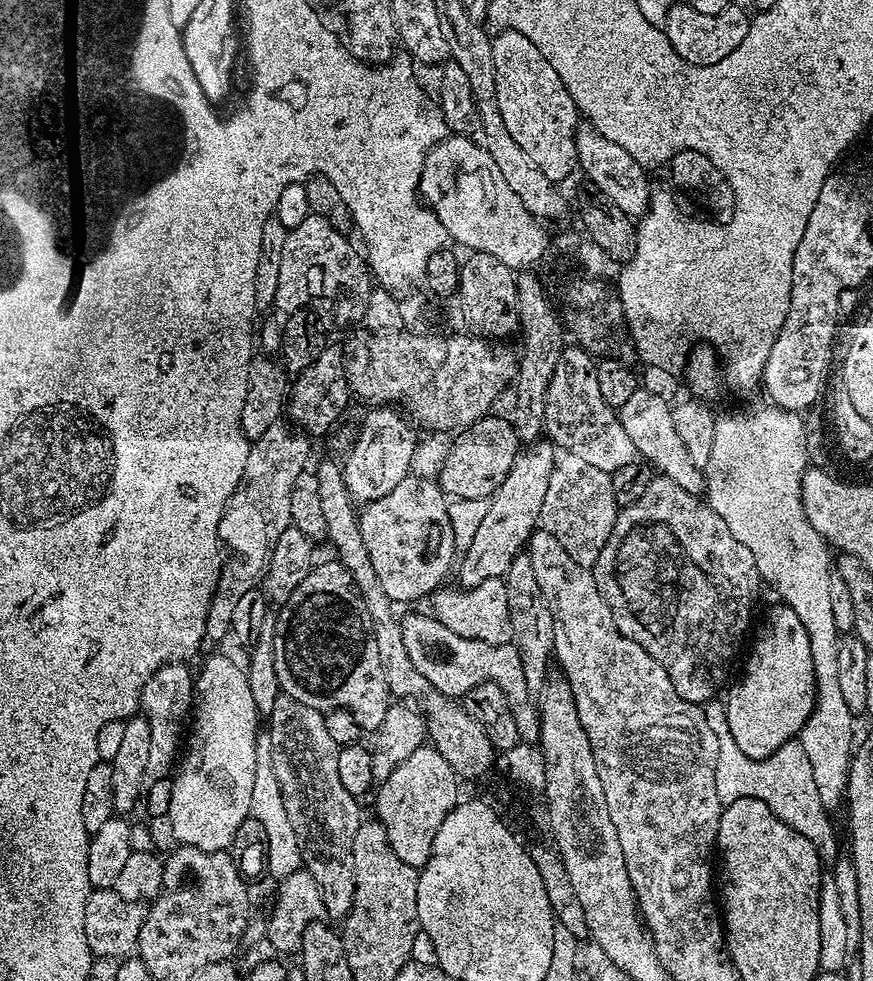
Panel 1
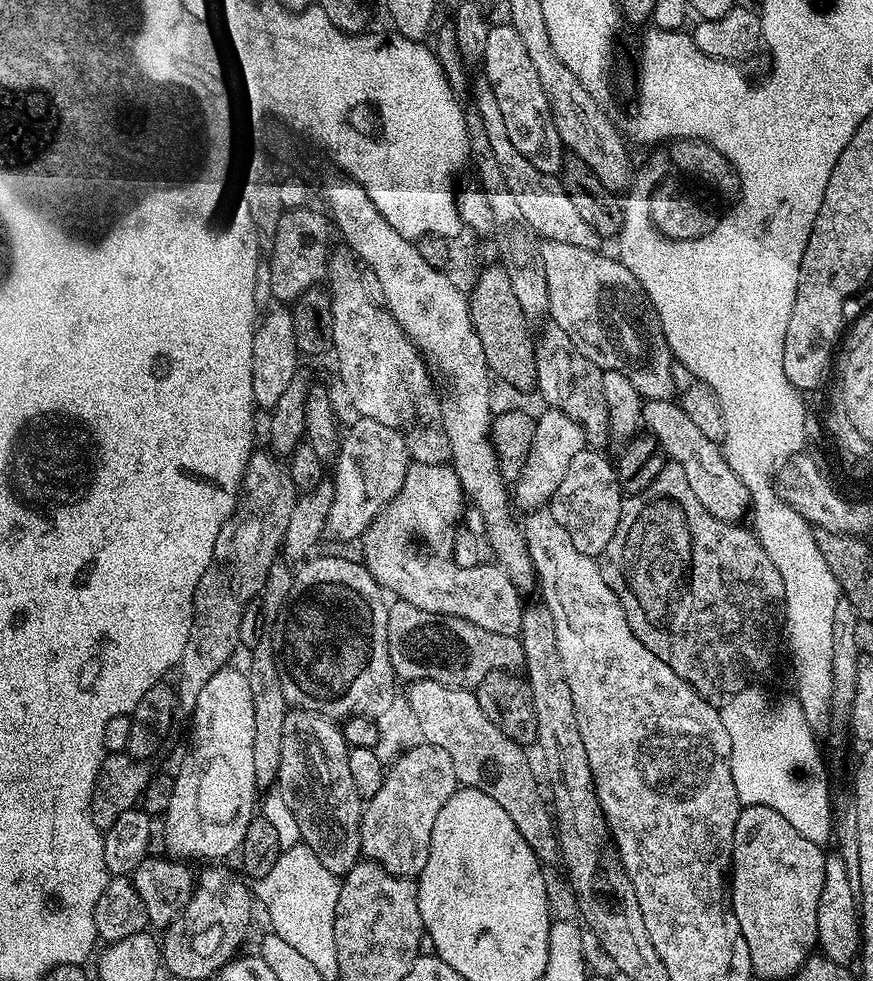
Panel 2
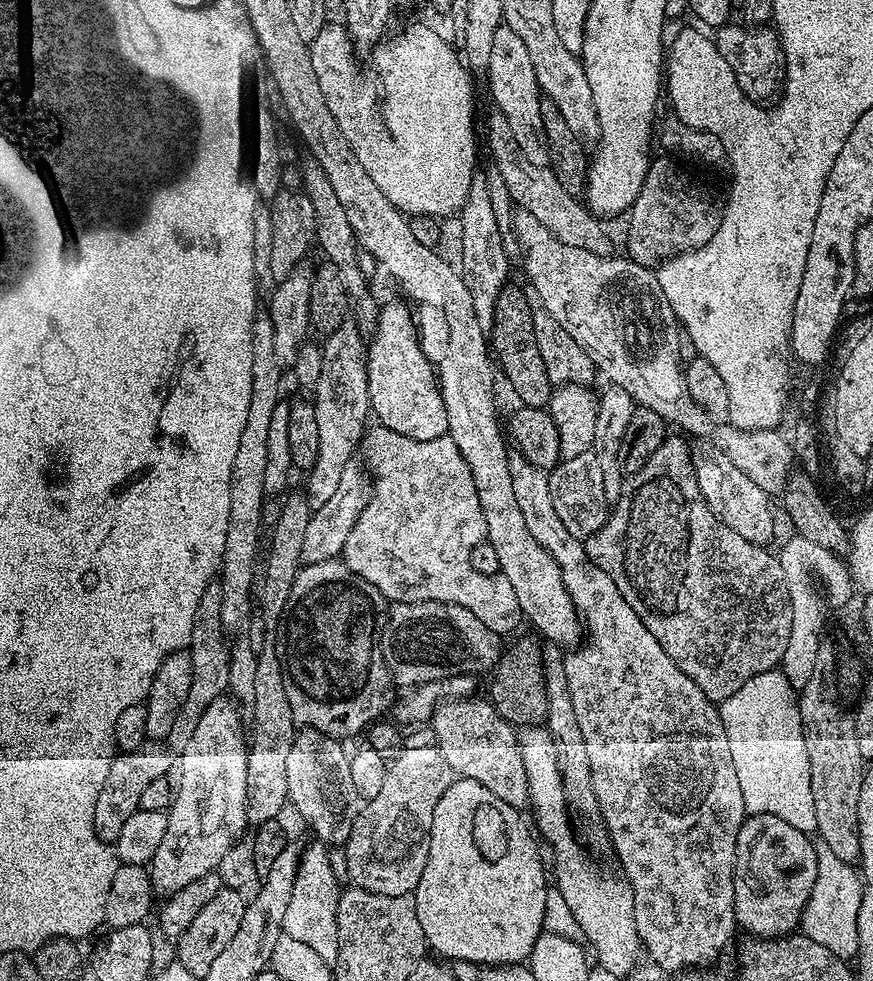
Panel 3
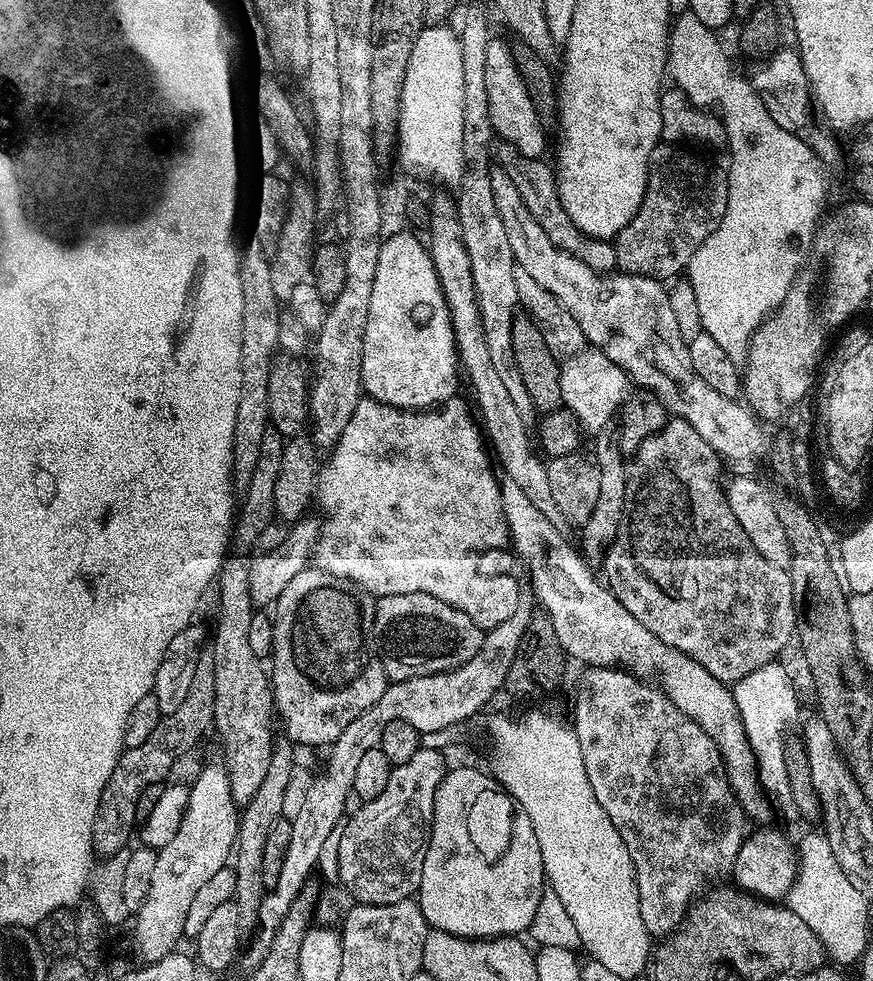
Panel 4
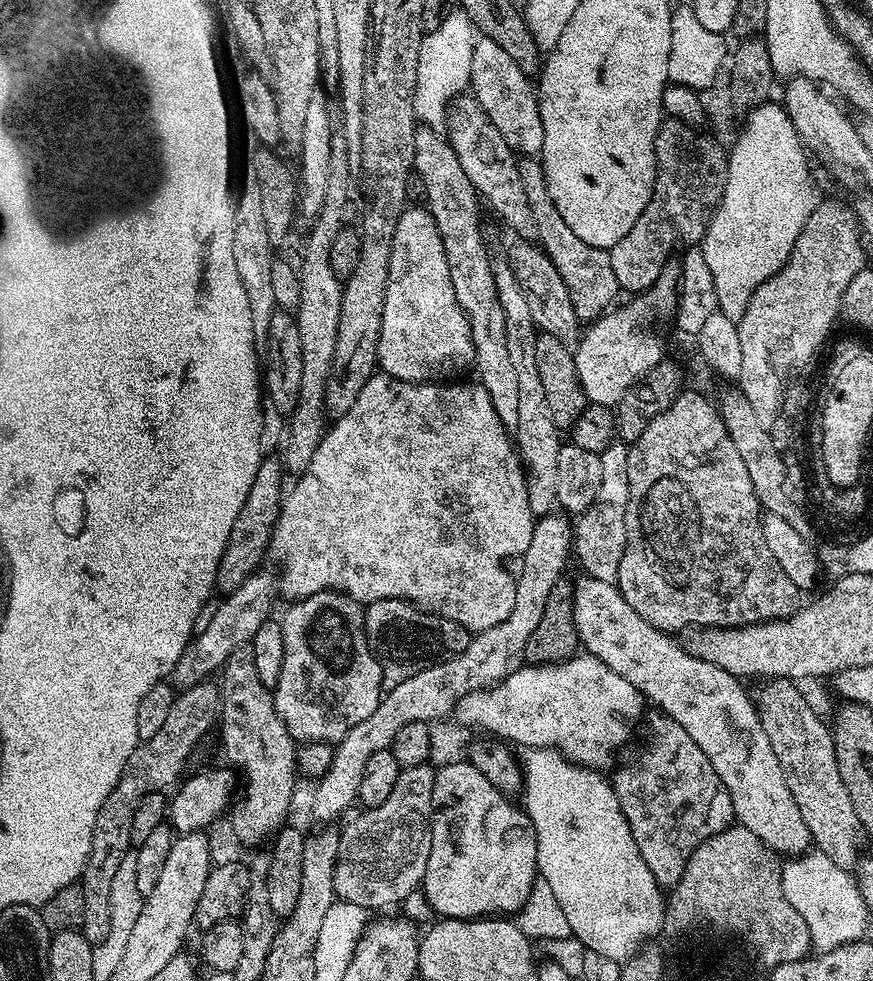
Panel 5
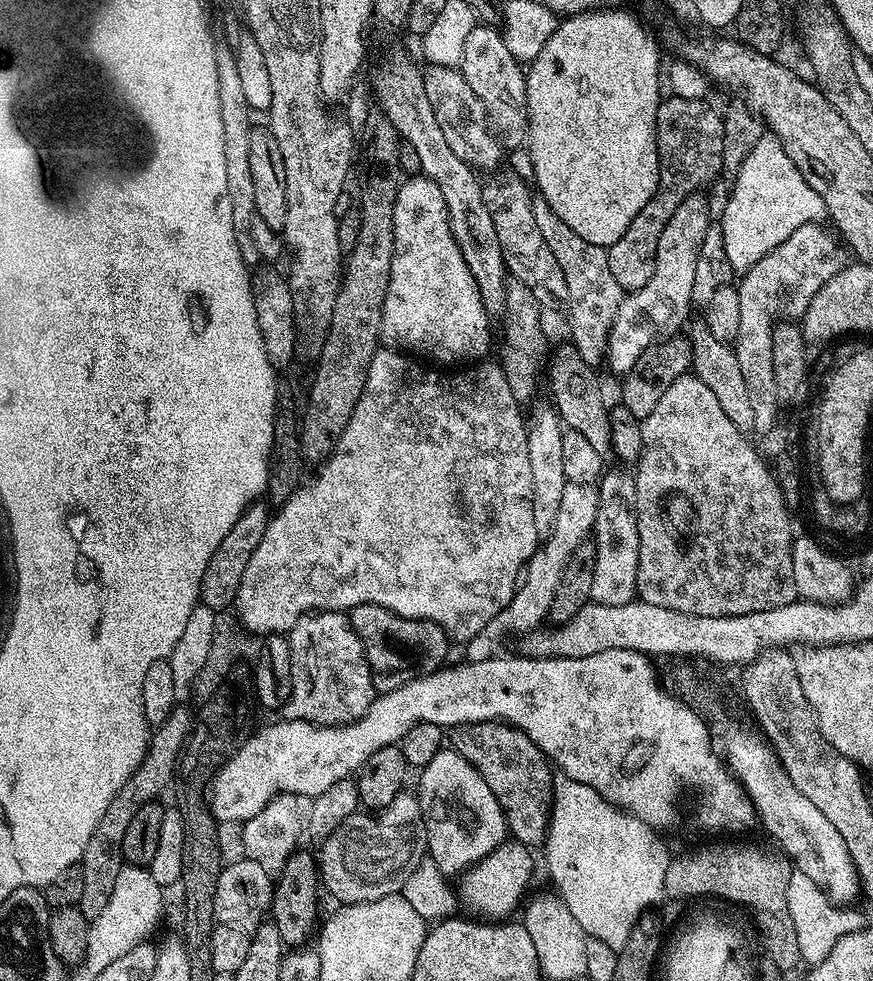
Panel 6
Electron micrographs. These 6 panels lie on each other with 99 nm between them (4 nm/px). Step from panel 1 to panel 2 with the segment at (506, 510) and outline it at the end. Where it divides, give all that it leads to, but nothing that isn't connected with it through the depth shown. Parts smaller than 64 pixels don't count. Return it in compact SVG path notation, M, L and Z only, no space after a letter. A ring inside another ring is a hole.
M545 407L541 416L535 417L536 429L528 457L524 460L522 474L514 482L514 504L521 513L527 514L533 510L540 510L552 499L566 468L573 461L574 454L586 448L584 431L574 418L562 414L557 408Z

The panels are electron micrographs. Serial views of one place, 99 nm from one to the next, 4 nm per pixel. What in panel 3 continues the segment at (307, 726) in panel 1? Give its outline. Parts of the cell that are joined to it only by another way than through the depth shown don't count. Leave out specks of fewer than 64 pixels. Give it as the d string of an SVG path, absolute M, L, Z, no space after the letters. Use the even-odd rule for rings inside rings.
M301 727L293 738L293 746L287 759L287 781L289 783L288 798L291 807L296 807L300 811L300 816L312 827L312 832L317 841L325 845L343 846L350 838L350 830L358 818L362 801L355 788L350 775L350 756L339 739L335 736L328 736L324 732L319 732L313 728Z

